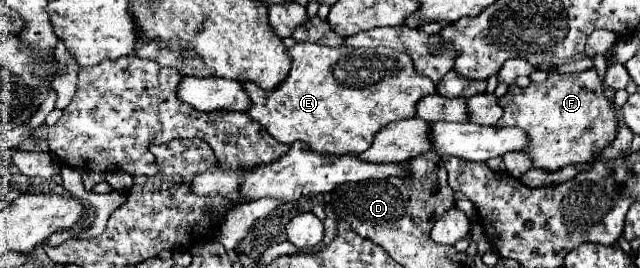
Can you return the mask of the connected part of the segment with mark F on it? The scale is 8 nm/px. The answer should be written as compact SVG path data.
M596 69L582 73L548 73L546 83L530 83L526 89L516 85L500 99L504 115L498 125L516 125L530 137L526 153L532 155L536 169L558 171L564 165L590 163L616 139L616 117L612 103L604 97Z

